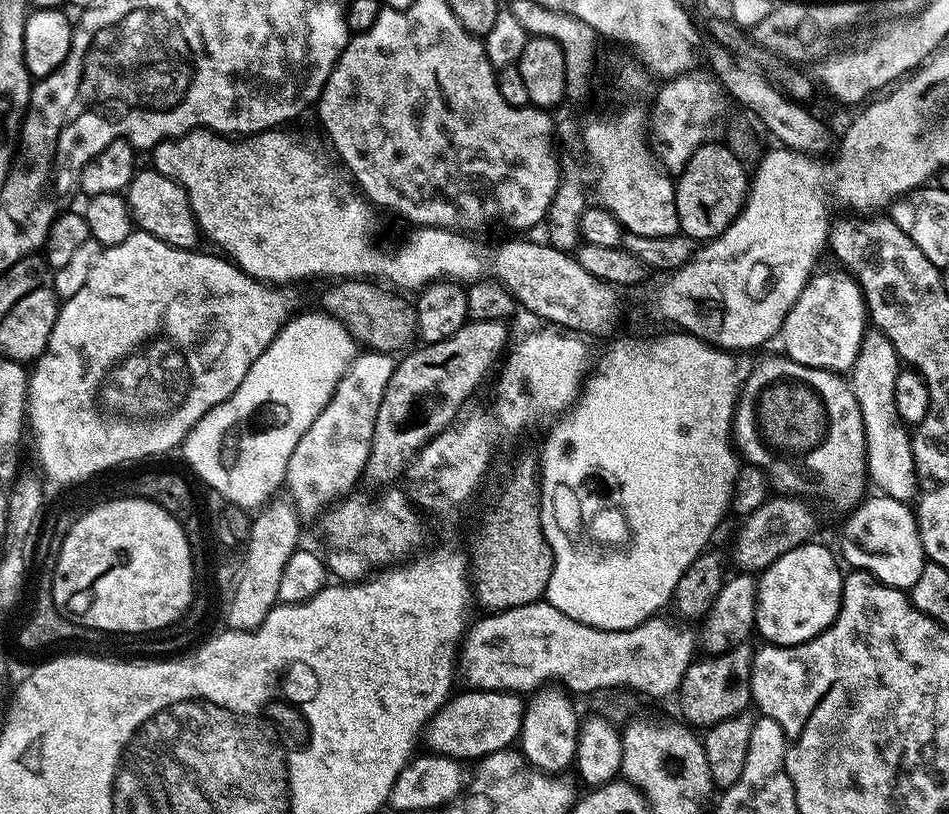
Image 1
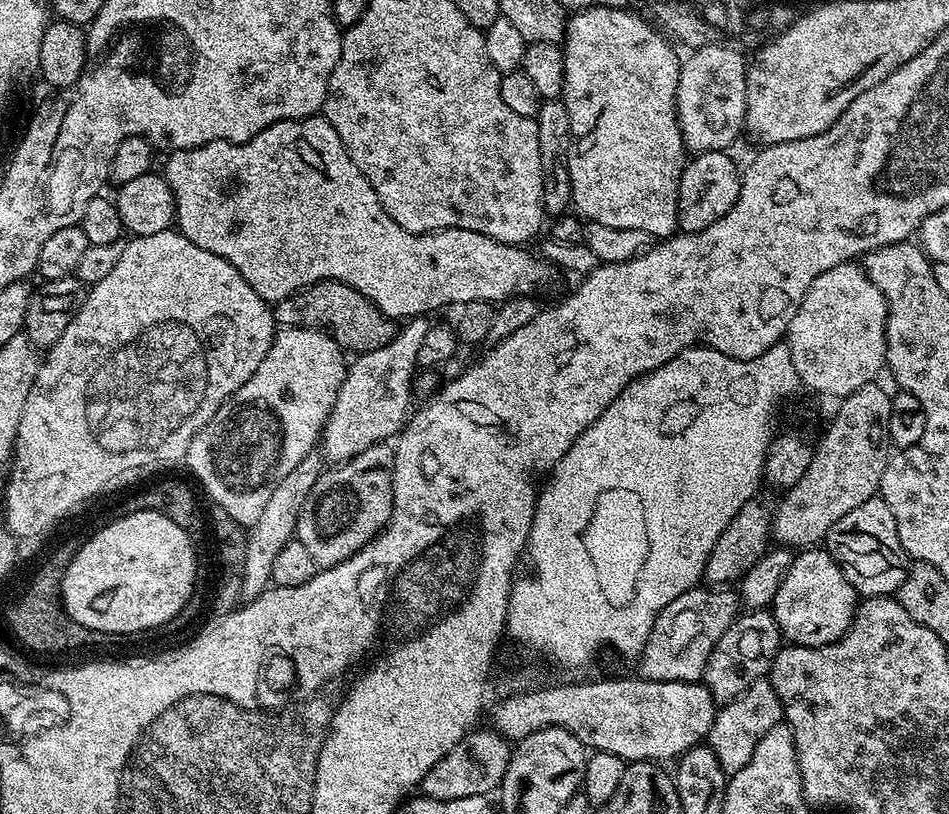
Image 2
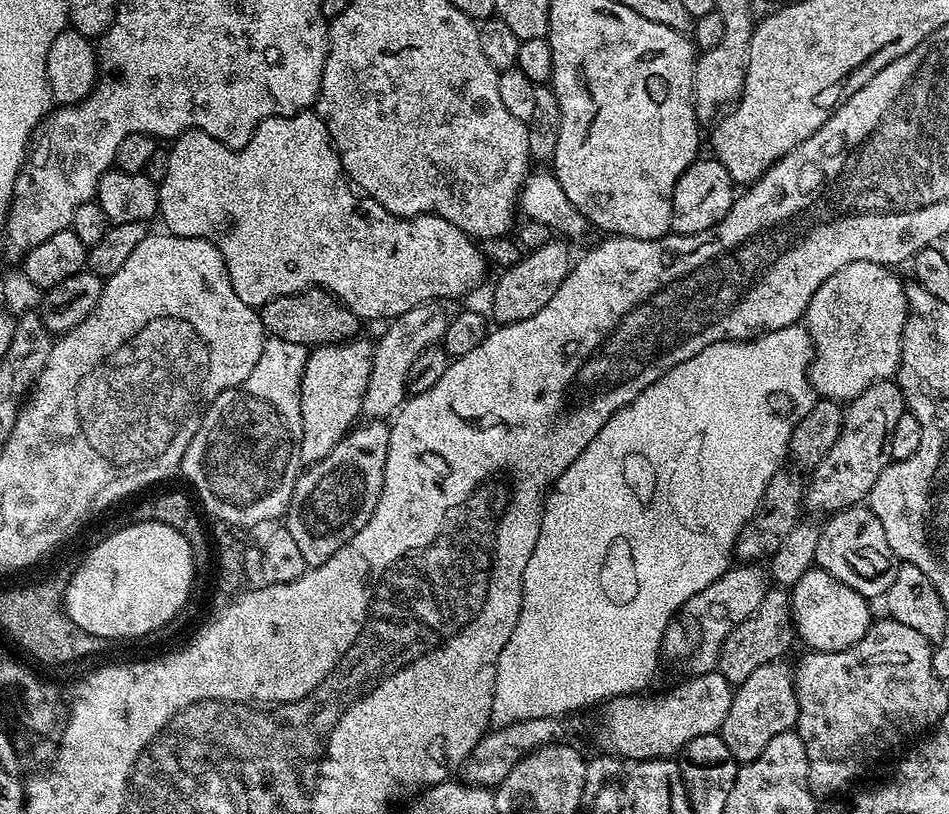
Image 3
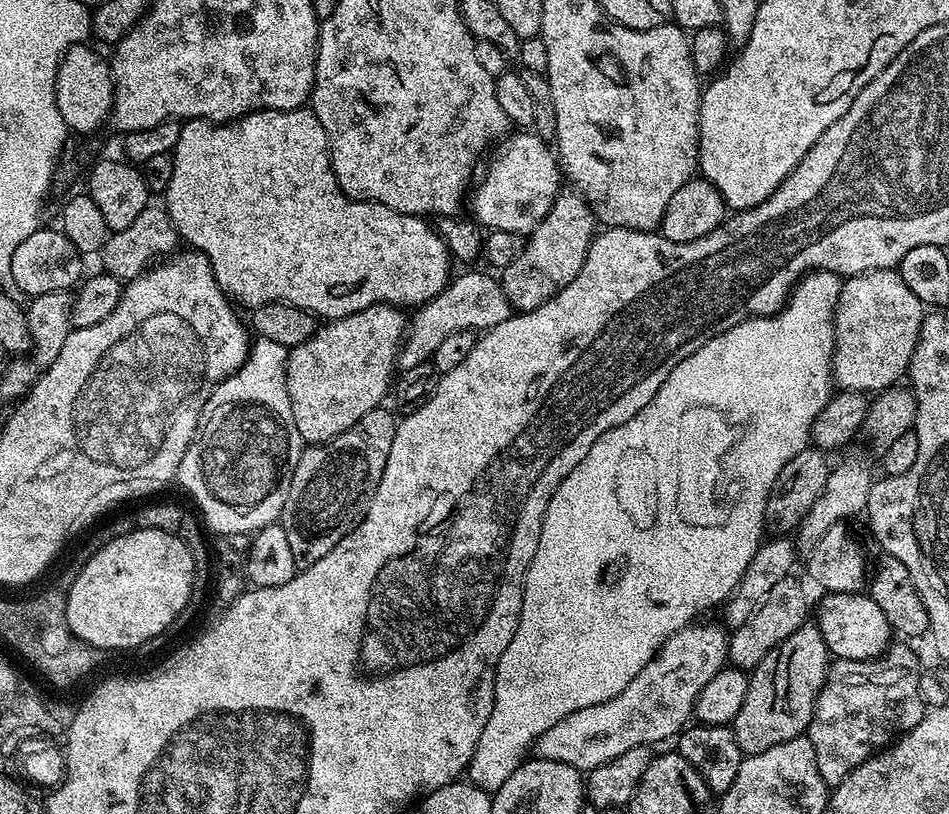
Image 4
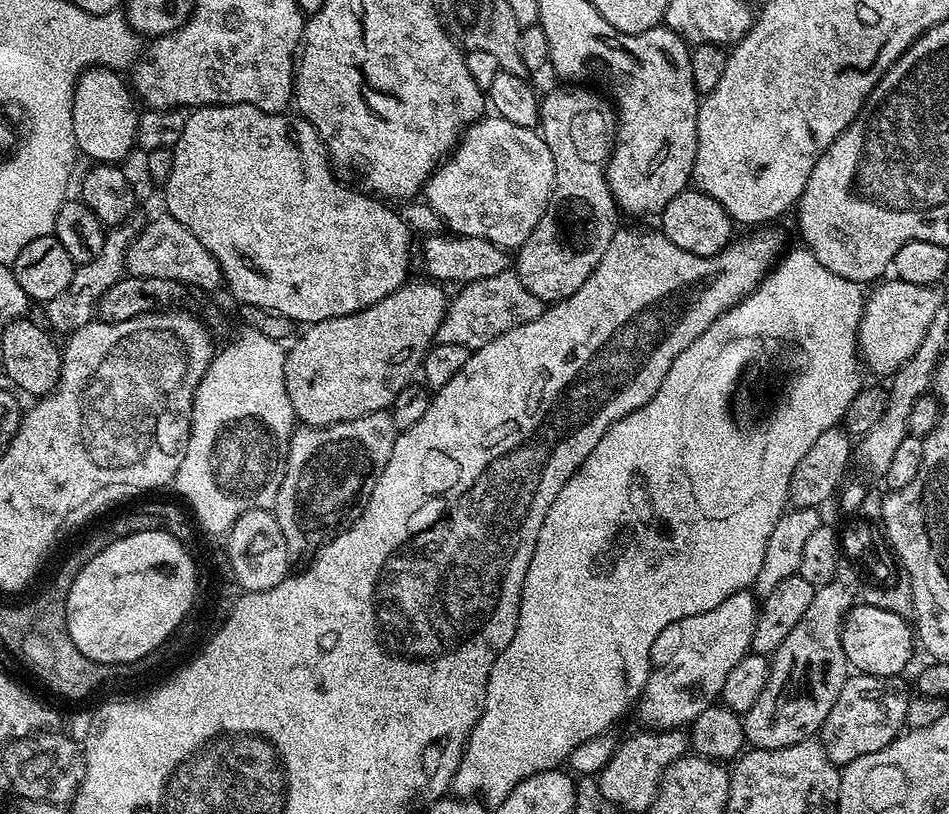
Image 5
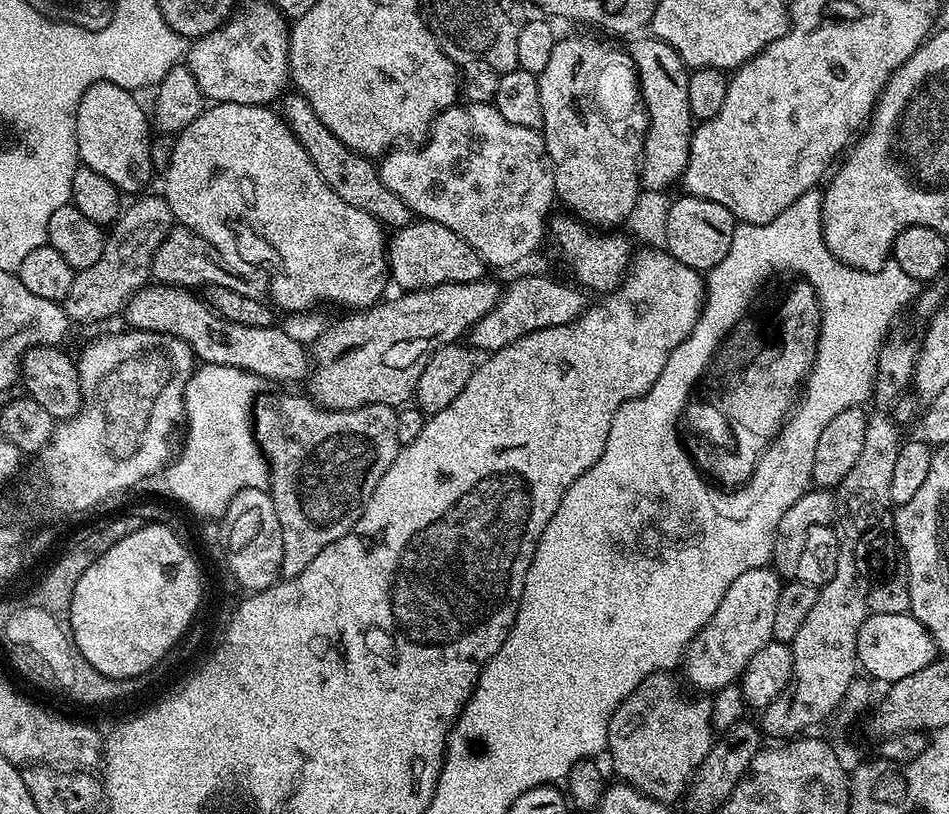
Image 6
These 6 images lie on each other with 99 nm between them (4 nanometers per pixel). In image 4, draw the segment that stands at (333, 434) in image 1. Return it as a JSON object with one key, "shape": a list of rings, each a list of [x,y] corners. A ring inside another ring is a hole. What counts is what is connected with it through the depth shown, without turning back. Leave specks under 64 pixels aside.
{"shape":[[[464,270],[464,273],[453,275],[449,279],[442,291],[432,300],[419,305],[415,309],[416,313],[411,313],[410,323],[406,329],[406,335],[403,344],[400,345],[400,355],[398,364],[401,369],[413,368],[419,364],[431,361],[434,350],[438,350],[438,345],[450,338],[450,334],[459,332],[476,332],[477,330],[487,330],[498,326],[498,322],[506,322],[508,316],[513,315],[514,309],[511,302],[506,298],[502,290],[499,279],[488,272],[472,272],[476,270]]]}

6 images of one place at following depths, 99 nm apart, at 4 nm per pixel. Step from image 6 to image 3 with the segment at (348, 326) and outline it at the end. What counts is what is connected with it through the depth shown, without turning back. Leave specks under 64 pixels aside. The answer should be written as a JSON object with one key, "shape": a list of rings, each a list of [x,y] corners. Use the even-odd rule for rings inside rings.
{"shape":[[[350,339],[338,344],[322,344],[309,351],[300,383],[302,438],[298,456],[301,461],[304,460],[305,465],[326,458],[326,454],[330,454],[330,450],[334,450],[334,446],[338,446],[341,438],[348,435],[361,419],[374,351],[373,341],[362,339]]]}

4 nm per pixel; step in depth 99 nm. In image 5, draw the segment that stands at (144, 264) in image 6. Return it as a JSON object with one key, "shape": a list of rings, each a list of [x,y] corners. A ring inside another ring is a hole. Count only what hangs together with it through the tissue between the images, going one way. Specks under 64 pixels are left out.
{"shape":[[[132,222],[117,224],[107,229],[102,254],[98,254],[98,258],[94,258],[90,262],[79,265],[74,278],[70,278],[70,286],[66,286],[66,290],[62,290],[62,294],[50,298],[43,305],[44,316],[48,319],[49,324],[47,327],[53,333],[71,334],[82,330],[82,326],[93,323],[102,294],[106,294],[106,290],[110,290],[110,286],[114,286],[114,282],[118,282],[120,277],[125,275],[126,253],[137,235],[137,225],[132,225]]]}

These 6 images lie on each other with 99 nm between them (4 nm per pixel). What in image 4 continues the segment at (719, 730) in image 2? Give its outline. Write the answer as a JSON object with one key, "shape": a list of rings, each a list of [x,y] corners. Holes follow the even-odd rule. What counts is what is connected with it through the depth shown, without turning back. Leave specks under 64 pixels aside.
{"shape":[[[809,622],[794,630],[794,634],[786,638],[786,642],[774,646],[774,650],[770,650],[770,654],[766,654],[766,658],[762,658],[762,662],[758,662],[758,666],[751,669],[746,698],[742,701],[742,707],[730,725],[744,756],[762,754],[762,750],[770,750],[770,746],[778,746],[778,742],[790,742],[790,738],[798,738],[807,733],[808,723],[811,722],[816,709],[816,696],[824,688],[829,667],[830,653],[824,645],[822,630],[816,623]]]}

